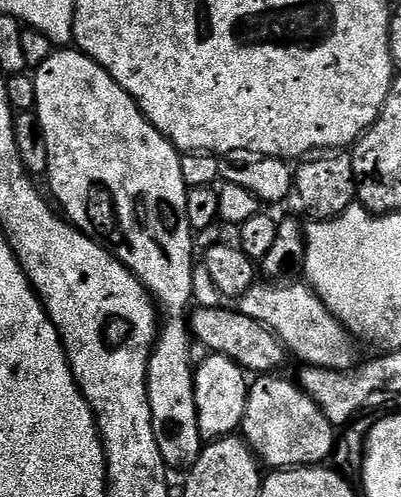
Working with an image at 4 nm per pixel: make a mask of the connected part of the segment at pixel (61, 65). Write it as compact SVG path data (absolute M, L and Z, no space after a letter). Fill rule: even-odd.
M55 50L48 62L33 73L34 104L48 142L48 177L53 199L62 203L65 219L107 247L121 264L138 277L160 305L160 331L148 366L148 402L152 406L152 430L167 469L188 470L204 447L196 414L195 361L190 361L192 329L188 317L194 304L194 240L186 209L186 183L180 174L182 157L174 143L156 130L138 109L138 103L123 90L91 56L77 50Z

